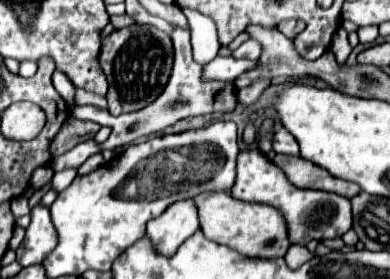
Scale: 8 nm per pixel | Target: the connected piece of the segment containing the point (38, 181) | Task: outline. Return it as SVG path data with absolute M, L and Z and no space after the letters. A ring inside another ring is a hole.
M50 165L41 166L33 172L30 185L35 189L39 189L49 182L53 175L54 171Z

